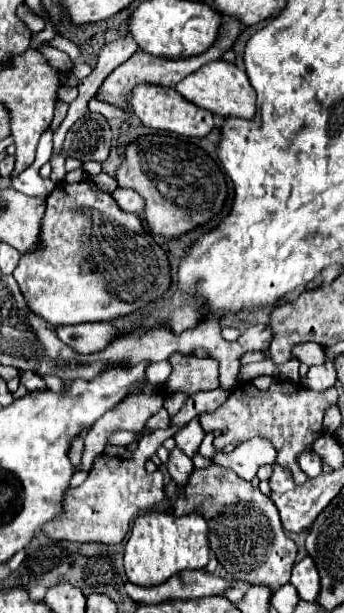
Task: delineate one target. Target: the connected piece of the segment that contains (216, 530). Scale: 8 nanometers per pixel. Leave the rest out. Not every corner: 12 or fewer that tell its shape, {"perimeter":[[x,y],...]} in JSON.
{"perimeter":[[194,470],[176,514],[208,520],[230,578],[288,582],[298,548],[274,502],[232,470]]}

